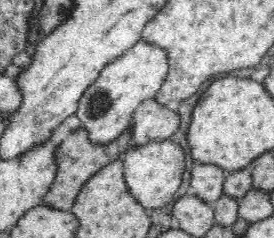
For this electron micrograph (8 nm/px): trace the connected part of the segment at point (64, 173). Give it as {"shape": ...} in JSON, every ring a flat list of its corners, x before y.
{"shape":[[82,127,70,133,58,145,58,151,56,153,56,174,53,185,47,191,43,204,59,211,70,211,71,206,74,204,79,193,81,193,81,189,83,189,83,185,87,183,87,180,107,164,122,157,123,153,133,146,130,136,131,131,133,130,127,129,117,139,106,144,91,141,87,131]]}

